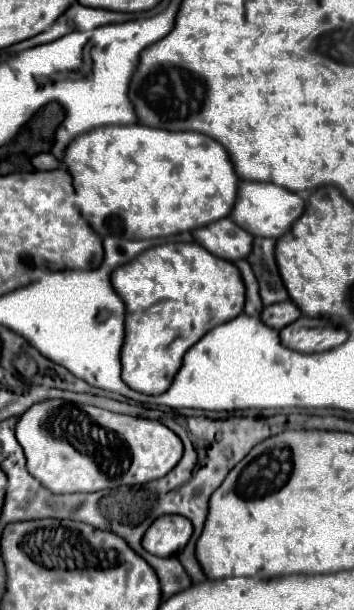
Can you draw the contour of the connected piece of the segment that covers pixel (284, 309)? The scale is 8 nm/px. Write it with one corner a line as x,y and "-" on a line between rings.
287,300
287,304
271,304
271,306
265,306
265,308
261,310
259,320
261,320
263,324
267,324
269,328
281,330
281,328
285,328
287,324
291,324
293,320
297,320
299,316
301,316
299,308
297,308
291,300

